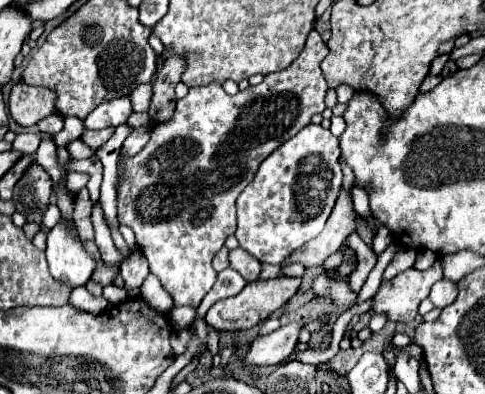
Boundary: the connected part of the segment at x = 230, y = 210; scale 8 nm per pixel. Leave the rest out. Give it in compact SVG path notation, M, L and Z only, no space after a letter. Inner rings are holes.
M313 29L305 49L287 69L269 73L263 83L257 87L249 85L237 95L227 95L219 83L191 87L189 93L177 101L171 119L153 125L149 143L137 155L129 157L125 151L119 153L119 167L123 171L117 183L121 225L135 231L137 246L149 262L150 272L159 277L163 289L173 297L177 307L199 307L201 299L213 287L217 273L211 267L211 259L223 247L225 239L235 233L235 201L253 179L259 165L283 145L283 141L299 133L315 113L323 113L323 99L329 85L319 65L327 55L327 43Z

